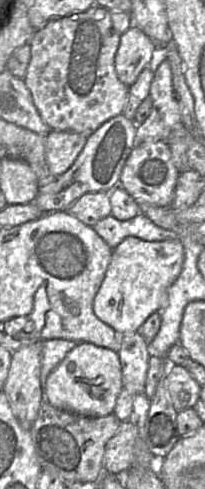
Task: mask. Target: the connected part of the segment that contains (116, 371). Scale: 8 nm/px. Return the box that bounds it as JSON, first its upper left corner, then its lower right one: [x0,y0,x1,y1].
[44,342,122,417]

